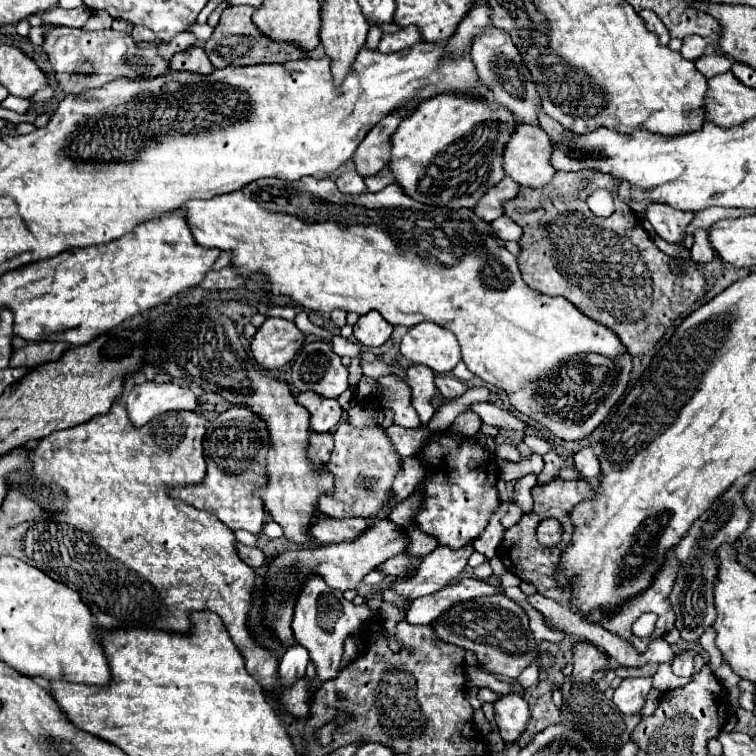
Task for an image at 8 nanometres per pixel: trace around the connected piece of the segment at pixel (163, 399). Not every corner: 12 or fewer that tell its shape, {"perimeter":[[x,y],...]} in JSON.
{"perimeter":[[147,381],[125,399],[135,427],[151,417],[197,411],[197,397],[179,383]]}

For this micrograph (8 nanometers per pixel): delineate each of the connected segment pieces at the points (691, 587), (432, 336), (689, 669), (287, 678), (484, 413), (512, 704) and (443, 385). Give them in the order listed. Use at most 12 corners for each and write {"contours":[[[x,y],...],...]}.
{"contours":[[[743,485],[727,489],[675,547],[669,593],[681,639],[715,623],[717,549],[751,513]],[[433,323],[411,327],[401,355],[449,373],[461,361],[455,335]],[[683,651],[671,663],[673,673],[693,673],[693,651]],[[293,645],[279,663],[283,687],[305,677],[309,655],[305,647]],[[473,403],[469,409],[483,423],[501,431],[523,431],[515,415],[493,403]],[[507,693],[495,703],[495,721],[505,743],[527,727],[529,705]],[[437,375],[435,387],[445,399],[467,391],[459,379]]]}

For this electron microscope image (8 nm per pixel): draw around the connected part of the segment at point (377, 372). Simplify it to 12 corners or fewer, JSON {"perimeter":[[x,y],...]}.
{"perimeter":[[361,361],[365,377],[379,379],[395,373],[395,363]]}

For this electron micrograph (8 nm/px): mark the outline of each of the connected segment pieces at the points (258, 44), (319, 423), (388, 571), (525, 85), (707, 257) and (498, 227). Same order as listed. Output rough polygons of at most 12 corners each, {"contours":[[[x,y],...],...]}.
{"contours":[[[233,5],[205,43],[217,69],[305,57],[261,35],[255,9]],[[301,393],[311,431],[329,433],[343,417],[337,399]],[[395,555],[383,561],[377,571],[383,575],[397,575],[413,563],[421,565],[419,559],[409,555]],[[505,31],[471,45],[491,99],[537,123],[541,101]],[[695,231],[691,257],[699,267],[713,261],[707,231]],[[509,217],[491,223],[493,233],[503,241],[517,241],[521,229]]]}

